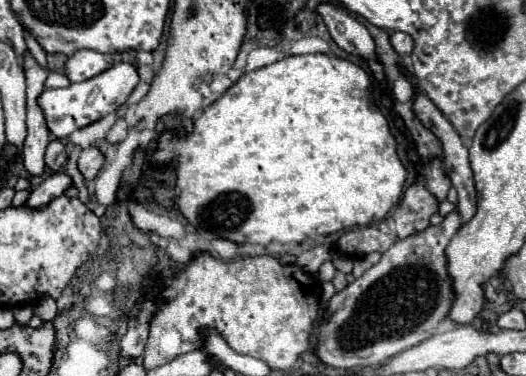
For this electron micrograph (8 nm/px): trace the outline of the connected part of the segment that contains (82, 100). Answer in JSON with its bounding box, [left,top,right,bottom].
[37,62,139,138]

